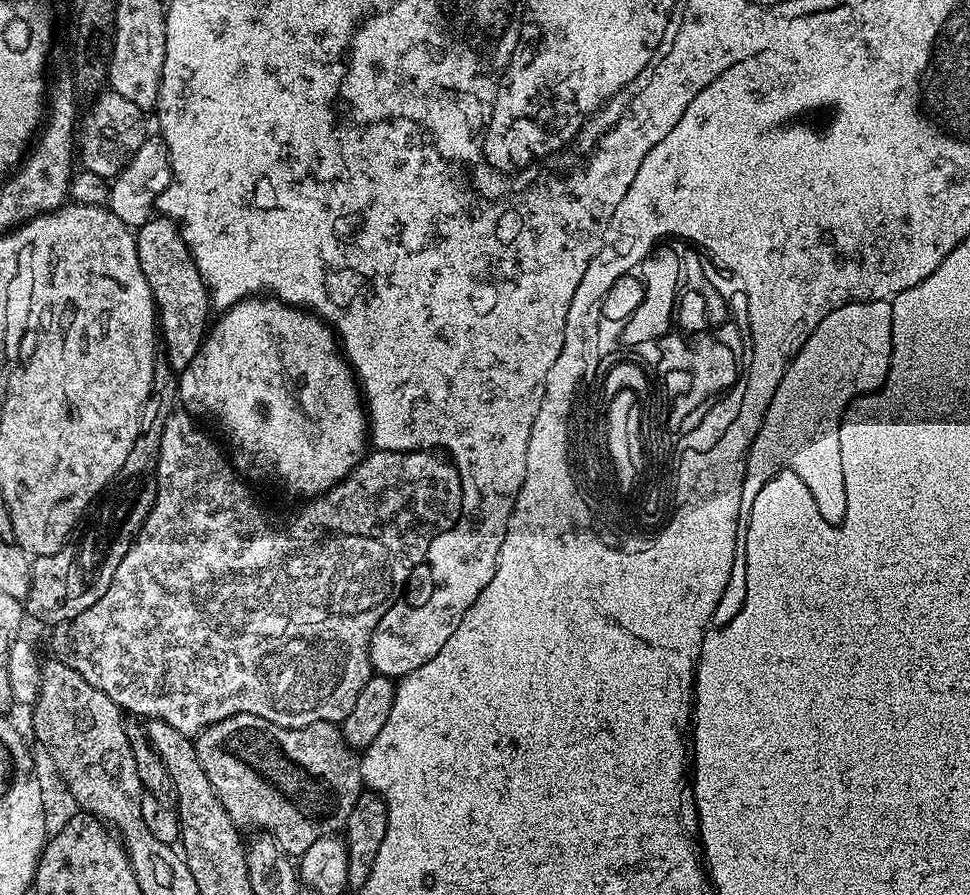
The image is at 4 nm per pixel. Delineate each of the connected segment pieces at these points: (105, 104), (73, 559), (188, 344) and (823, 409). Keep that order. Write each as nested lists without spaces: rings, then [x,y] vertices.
[[[104,90],[95,97],[96,105],[89,110],[88,113],[83,113],[82,123],[78,128],[78,160],[82,163],[82,168],[86,171],[93,171],[105,178],[114,178],[128,164],[129,160],[137,150],[139,150],[146,139],[144,133],[144,116],[145,109],[134,106],[134,102],[130,102],[130,98],[122,98],[122,94],[111,90]]]
[[[157,423],[149,428],[147,425],[141,431],[126,462],[106,489],[106,495],[103,497],[104,508],[97,510],[96,524],[105,528],[112,537],[101,548],[92,548],[92,528],[84,522],[75,529],[74,538],[69,539],[53,556],[37,556],[32,560],[30,594],[26,601],[29,617],[33,616],[49,626],[67,624],[69,620],[82,614],[82,610],[90,610],[90,606],[94,606],[94,602],[98,602],[98,598],[106,594],[114,578],[114,570],[118,570],[118,562],[126,558],[126,550],[130,550],[136,540],[136,535],[156,500],[156,463],[160,453],[160,430],[161,425]]]
[[[157,215],[138,229],[135,238],[138,262],[142,266],[142,274],[146,274],[152,299],[156,302],[158,324],[162,329],[162,348],[168,351],[166,362],[173,372],[182,373],[199,354],[210,326],[208,286],[200,277],[200,271],[188,253],[188,243],[180,237],[180,229],[175,220]]]
[[[855,300],[853,304],[842,304],[834,309],[806,338],[806,342],[788,362],[788,369],[770,398],[770,406],[762,418],[762,424],[770,428],[786,426],[790,430],[808,430],[830,434],[836,428],[842,428],[842,418],[848,405],[858,396],[876,392],[884,384],[890,366],[892,353],[892,301],[891,300]]]

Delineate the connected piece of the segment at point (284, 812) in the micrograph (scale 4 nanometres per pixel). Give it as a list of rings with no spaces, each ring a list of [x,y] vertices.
[[[239,712],[205,728],[194,743],[202,770],[206,770],[206,778],[210,778],[210,786],[214,786],[226,814],[230,814],[237,828],[247,830],[253,824],[256,830],[273,836],[282,850],[293,858],[310,850],[318,838],[337,835],[362,794],[359,783],[335,784],[336,760],[346,759],[350,752],[344,743],[343,731],[330,722],[314,722],[305,728],[283,728],[266,722],[266,718]]]

